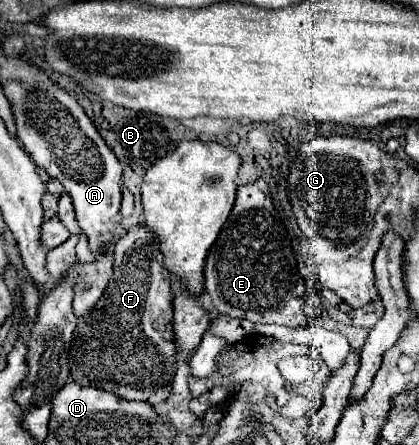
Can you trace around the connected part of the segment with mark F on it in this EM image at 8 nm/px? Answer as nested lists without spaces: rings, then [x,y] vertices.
[[[140,225],[114,243],[112,281],[86,319],[78,319],[70,347],[70,377],[78,385],[100,387],[128,401],[158,405],[170,395],[174,369],[170,273],[164,269],[154,233]]]

